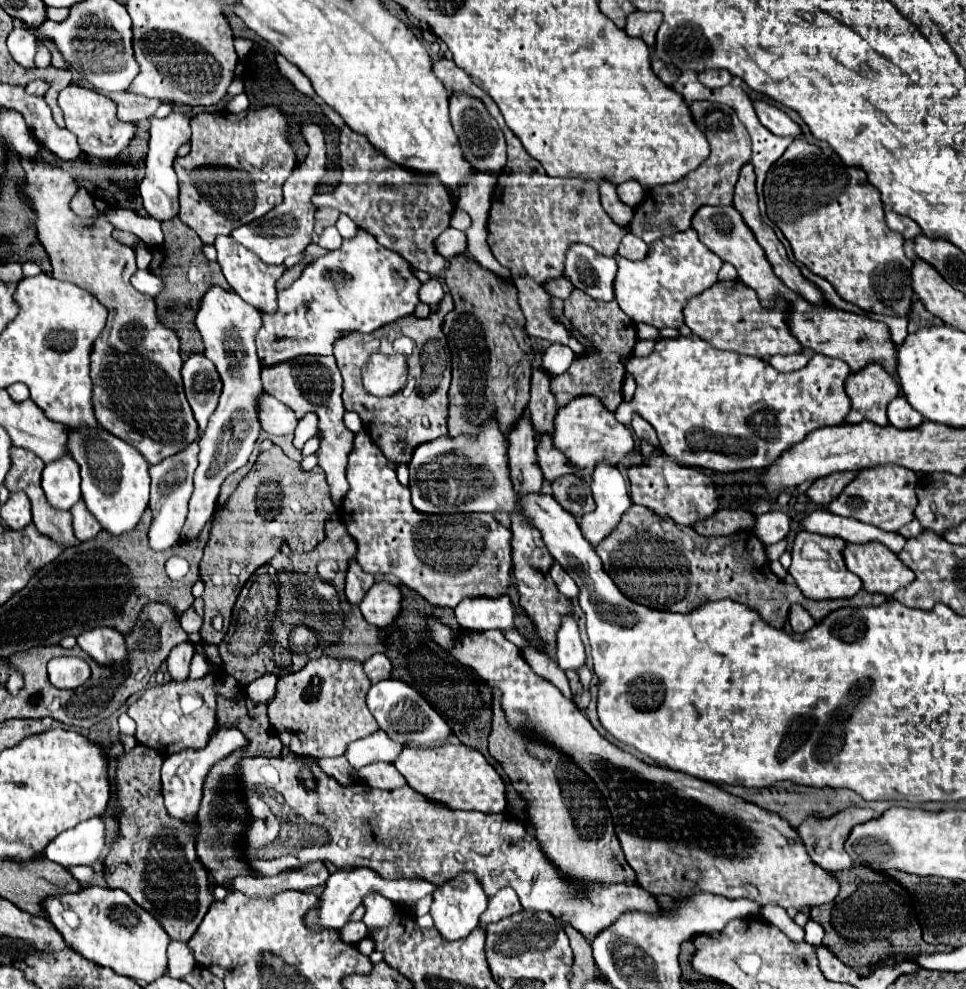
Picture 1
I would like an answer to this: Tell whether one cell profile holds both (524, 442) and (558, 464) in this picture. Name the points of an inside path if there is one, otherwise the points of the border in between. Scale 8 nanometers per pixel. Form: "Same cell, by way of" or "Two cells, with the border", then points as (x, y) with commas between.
Two cells, with the border (538, 439), (536, 457), (538, 460), (538, 465), (540, 466), (540, 469), (542, 470), (542, 473), (544, 474), (545, 478)

